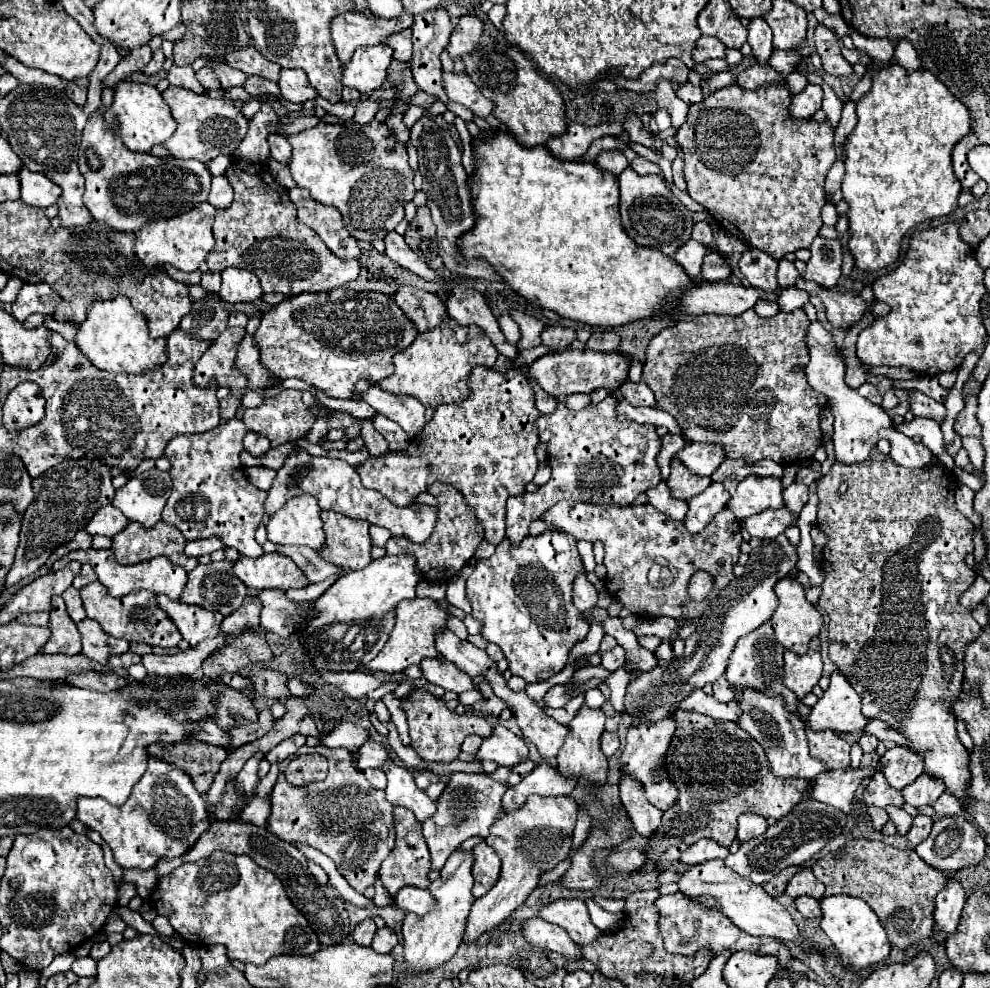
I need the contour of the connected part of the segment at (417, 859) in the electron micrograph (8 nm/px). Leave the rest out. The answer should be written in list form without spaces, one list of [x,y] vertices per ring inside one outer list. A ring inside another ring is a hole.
[[[394,807],[394,829],[396,829],[396,847],[384,859],[384,863],[378,871],[382,885],[388,889],[388,893],[392,897],[406,885],[428,889],[428,885],[430,885],[428,873],[430,873],[432,863],[430,863],[430,853],[428,853],[428,847],[426,847],[426,841],[424,841],[424,835],[422,835],[422,823],[408,809]]]

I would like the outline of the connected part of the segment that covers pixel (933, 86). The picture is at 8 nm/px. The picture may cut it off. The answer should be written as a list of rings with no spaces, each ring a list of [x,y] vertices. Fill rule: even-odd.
[[[896,63],[874,75],[872,89],[856,105],[858,123],[844,143],[846,175],[842,181],[842,193],[848,203],[846,215],[850,221],[848,249],[854,255],[854,267],[858,271],[878,271],[898,259],[900,241],[912,227],[922,221],[946,217],[956,209],[962,187],[954,177],[950,153],[968,133],[970,113],[932,73],[920,69],[908,75]]]

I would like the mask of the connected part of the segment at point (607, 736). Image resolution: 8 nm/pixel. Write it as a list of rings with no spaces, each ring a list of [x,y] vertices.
[[[604,731],[602,733],[602,753],[606,757],[612,757],[616,751],[618,751],[618,735],[616,733],[610,733],[610,731]]]

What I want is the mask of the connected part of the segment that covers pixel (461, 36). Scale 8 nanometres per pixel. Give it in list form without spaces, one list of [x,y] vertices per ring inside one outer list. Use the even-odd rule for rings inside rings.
[[[474,15],[474,17],[460,17],[456,19],[454,31],[450,35],[450,43],[448,43],[448,53],[452,59],[460,59],[468,53],[472,53],[476,49],[476,43],[482,35],[482,21]]]

